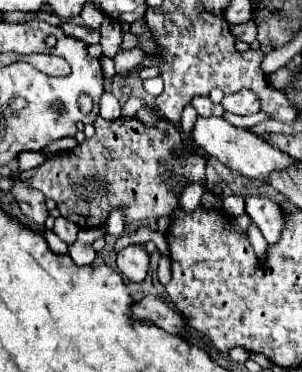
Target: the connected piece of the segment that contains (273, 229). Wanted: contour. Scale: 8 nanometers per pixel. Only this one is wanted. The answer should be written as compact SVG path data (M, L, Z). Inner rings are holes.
M247 196L245 212L261 228L261 232L269 244L279 240L279 234L283 228L283 214L275 202L271 202L269 198L263 198L263 196Z

